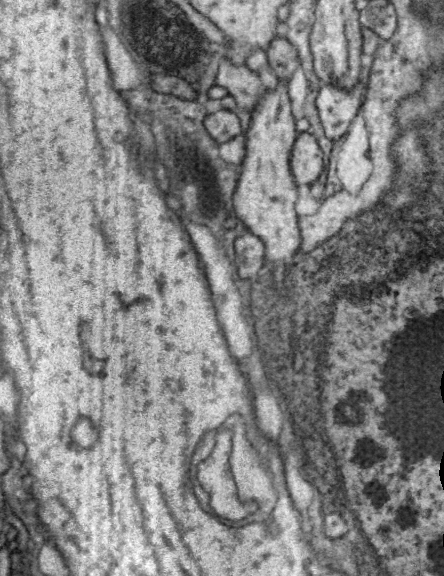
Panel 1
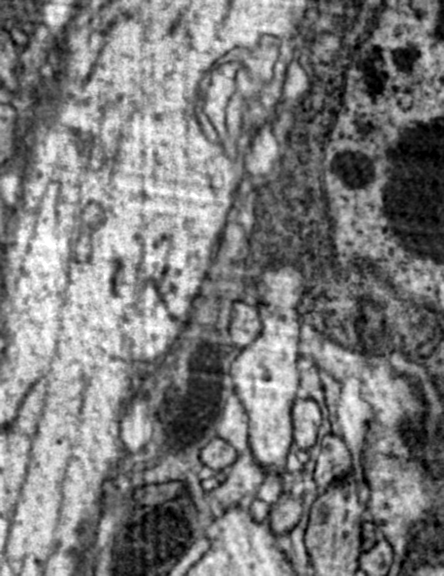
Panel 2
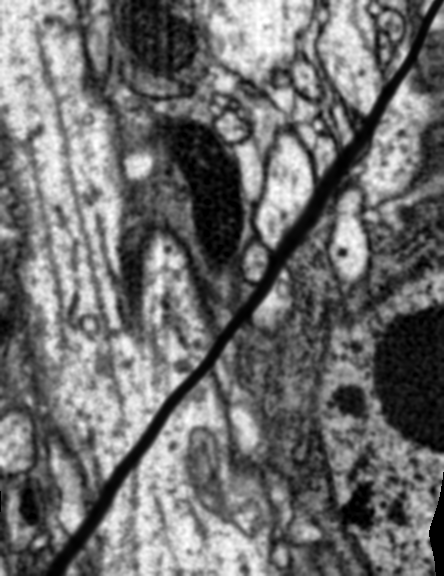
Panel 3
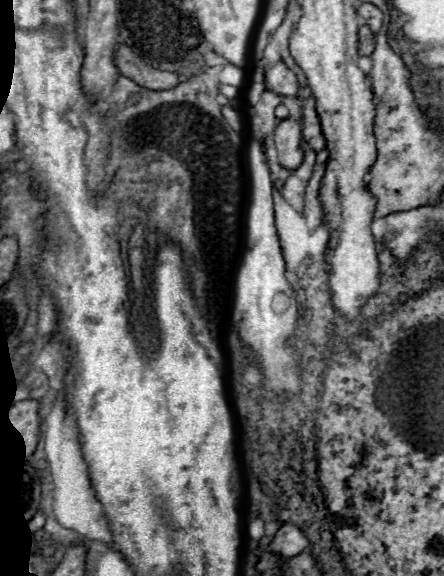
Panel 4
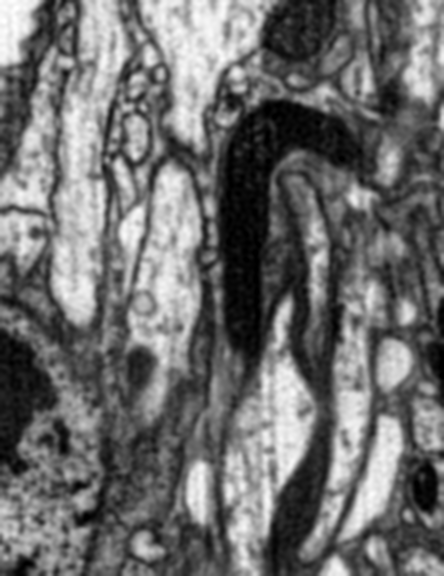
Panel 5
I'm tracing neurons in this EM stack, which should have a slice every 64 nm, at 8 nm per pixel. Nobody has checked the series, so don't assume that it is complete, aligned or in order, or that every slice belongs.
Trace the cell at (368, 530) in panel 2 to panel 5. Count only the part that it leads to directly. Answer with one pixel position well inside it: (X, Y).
(66, 38)

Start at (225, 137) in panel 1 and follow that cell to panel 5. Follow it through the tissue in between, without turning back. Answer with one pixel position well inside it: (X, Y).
(225, 115)

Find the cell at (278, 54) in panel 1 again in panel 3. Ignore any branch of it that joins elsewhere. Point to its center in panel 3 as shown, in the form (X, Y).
(305, 77)

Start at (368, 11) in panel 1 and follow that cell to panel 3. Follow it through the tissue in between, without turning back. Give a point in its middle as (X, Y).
(391, 22)

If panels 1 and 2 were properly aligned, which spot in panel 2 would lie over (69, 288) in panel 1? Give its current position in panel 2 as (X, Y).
(68, 287)

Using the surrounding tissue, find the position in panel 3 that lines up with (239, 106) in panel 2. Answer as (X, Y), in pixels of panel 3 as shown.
(226, 462)

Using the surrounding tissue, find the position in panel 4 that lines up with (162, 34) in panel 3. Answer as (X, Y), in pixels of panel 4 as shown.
(168, 27)

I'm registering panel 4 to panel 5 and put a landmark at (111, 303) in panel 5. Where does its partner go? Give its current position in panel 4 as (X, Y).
(314, 303)

